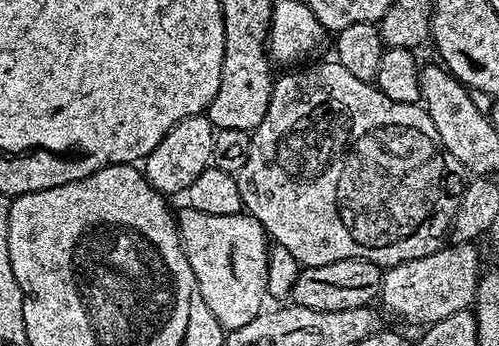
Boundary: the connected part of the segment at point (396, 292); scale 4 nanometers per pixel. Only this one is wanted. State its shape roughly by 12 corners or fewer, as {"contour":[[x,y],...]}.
{"contour":[[475,242],[383,270],[382,309],[430,324],[468,309]]}

